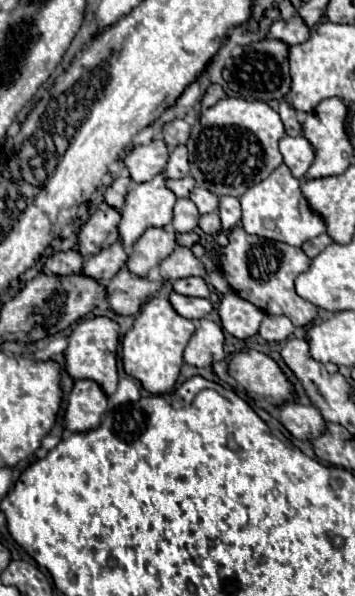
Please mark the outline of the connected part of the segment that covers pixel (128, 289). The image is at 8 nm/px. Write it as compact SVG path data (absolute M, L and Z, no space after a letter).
M121 268L113 280L107 284L109 304L117 314L137 314L143 302L161 290L161 280L149 280L131 274L127 268Z

